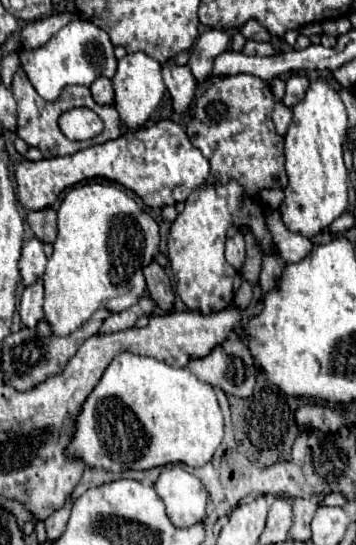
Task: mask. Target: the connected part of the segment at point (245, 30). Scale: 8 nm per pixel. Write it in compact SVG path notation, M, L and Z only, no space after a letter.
M253 19L241 27L241 35L245 39L251 39L251 41L269 41L269 31Z

